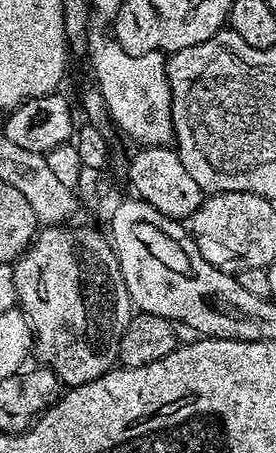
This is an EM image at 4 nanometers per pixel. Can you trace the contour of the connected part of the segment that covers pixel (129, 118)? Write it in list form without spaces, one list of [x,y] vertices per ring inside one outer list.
[[[96,29],[89,31],[87,48],[89,63],[93,66],[95,83],[101,88],[110,117],[123,132],[126,131],[137,145],[168,147],[174,142],[173,98],[169,88],[167,59],[161,51],[142,55],[127,53],[112,34],[104,35]]]

